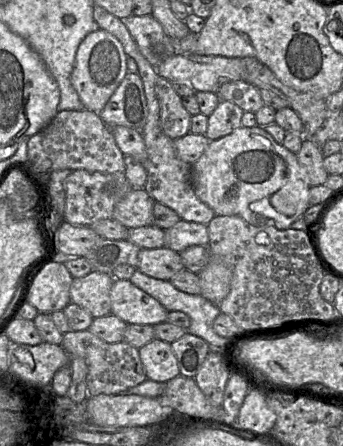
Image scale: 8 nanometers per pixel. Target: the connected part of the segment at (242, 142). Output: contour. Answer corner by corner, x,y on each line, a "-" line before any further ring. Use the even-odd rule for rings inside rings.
255,125
253,127
243,127
235,129
229,135
217,140
210,141
201,157
192,164
192,184
196,196
207,206
209,206
216,216
238,216
247,223
254,226
273,225
278,230
289,229
292,223
303,217
309,205
310,184
306,169
299,163
297,155
286,149
283,144
278,144
273,137
266,132
264,127

